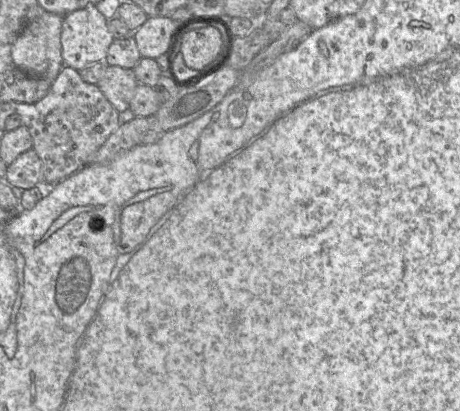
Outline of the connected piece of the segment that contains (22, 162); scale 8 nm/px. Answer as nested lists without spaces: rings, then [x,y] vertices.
[[[30,150],[19,155],[14,162],[7,166],[4,179],[12,187],[29,189],[39,186],[43,177],[43,164],[37,153]]]

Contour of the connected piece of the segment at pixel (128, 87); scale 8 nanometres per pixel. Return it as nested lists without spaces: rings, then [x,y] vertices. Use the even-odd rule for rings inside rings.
[[[107,66],[96,85],[118,112],[125,112],[139,83],[132,69]]]

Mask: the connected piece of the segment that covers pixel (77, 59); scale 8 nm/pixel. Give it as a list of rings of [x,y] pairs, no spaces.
[[[96,5],[65,15],[60,36],[64,66],[80,71],[103,62],[114,41],[107,23]]]

